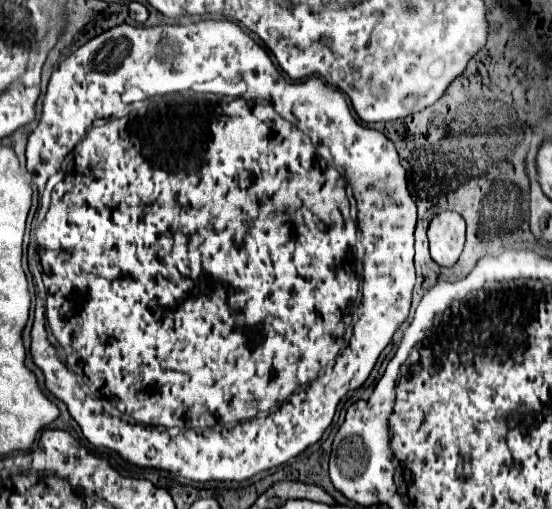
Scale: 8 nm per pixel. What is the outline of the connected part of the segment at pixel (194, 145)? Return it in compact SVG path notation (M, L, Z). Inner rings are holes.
M186 20L186 22L180 22L180 24L164 24L164 26L152 26L152 28L146 28L146 26L130 26L130 24L122 24L122 26L116 26L116 28L110 28L110 30L106 30L106 32L102 32L102 34L100 34L100 36L96 36L96 38L92 38L92 40L90 40L90 42L86 42L86 44L84 44L84 46L80 46L80 48L78 48L78 50L76 50L76 52L74 52L74 54L72 54L72 56L68 56L68 58L66 58L66 60L64 60L64 62L62 62L62 64L60 64L60 66L58 66L58 68L56 68L56 70L54 70L54 72L52 72L52 78L50 78L50 84L48 84L48 90L46 90L46 98L44 98L44 108L42 108L42 118L40 118L40 122L38 122L38 126L36 126L36 130L34 130L34 132L32 132L32 134L30 134L30 138L28 138L28 146L26 146L26 170L28 170L28 174L30 174L30 176L32 176L32 182L34 182L34 184L36 184L36 186L38 186L38 190L40 190L40 192L42 192L42 190L44 190L44 186L46 186L46 182L48 182L48 178L50 178L50 176L54 176L54 174L56 174L56 172L58 172L58 170L60 170L60 166L62 166L62 162L64 162L64 158L66 158L66 156L68 156L68 154L70 154L70 156L72 156L72 158L70 158L70 162L68 162L68 166L66 166L66 170L64 170L64 172L66 172L66 174L64 174L64 180L62 180L62 182L60 182L60 184L58 184L58 186L56 186L56 188L54 188L54 192L52 192L52 204L50 204L50 210L48 210L48 214L46 214L46 220L44 220L44 222L42 222L42 224L40 224L40 226L38 226L38 230L36 230L36 242L38 242L38 246L37 246L37 244L36 244L36 243L35 243L35 241L32 241L32 242L31 242L31 243L30 243L30 246L29 246L29 253L37 253L37 251L36 251L36 250L37 250L37 247L38 247L38 260L40 260L40 270L42 270L42 280L44 280L44 284L46 284L46 316L48 316L48 322L50 322L50 328L52 328L52 332L54 332L54 336L56 336L56 338L58 338L58 342L60 342L60 346L62 346L62 348L64 348L64 350L66 350L66 362L65 362L65 361L64 361L64 360L62 360L62 358L60 358L60 356L58 356L58 352L56 352L56 350L54 350L54 348L52 348L52 344L50 344L50 340L48 340L48 331L47 331L47 328L46 328L46 318L45 318L45 307L44 307L44 304L43 304L43 303L41 303L41 302L39 302L39 303L37 303L37 304L36 304L36 307L35 307L35 317L34 317L34 326L32 326L32 354L34 354L34 362L36 362L36 364L38 364L38 366L40 366L40 368L42 368L42 372L44 372L44 376L46 376L46 388L48 388L48 390L50 390L50 392L52 392L52 394L54 394L54 396L56 396L56 398L58 398L58 400L62 400L62 402L64 402L64 404L66 404L66 406L68 406L68 410L70 410L70 416L72 416L72 418L74 418L74 420L76 420L76 422L78 422L78 424L80 424L80 428L82 428L82 432L84 432L84 436L86 436L86 440L88 440L88 442L90 442L90 444L92 444L92 446L104 446L104 448L110 448L110 450L114 450L114 452L118 452L118 454L120 454L120 456L122 456L122 458L124 458L124 460L128 460L128 462L132 462L132 464L136 464L136 466L144 466L144 468L162 468L162 470L168 470L168 472L172 472L172 474L176 474L176 476L182 476L182 478L188 478L188 480L194 480L194 482L208 482L208 480L236 480L236 482L242 482L242 480L248 480L248 478L252 478L252 476L254 476L254 474L258 474L258 472L262 472L262 470L268 470L268 468L274 468L274 466L280 466L280 464L284 464L284 462L288 462L288 460L290 460L290 458L294 458L294 456L298 456L298 454L300 454L300 452L304 452L304 450L306 450L306 448L308 448L308 446L310 446L310 444L314 444L314 442L318 442L318 440L320 440L320 436L322 436L322 432L324 432L324 430L326 430L326 428L328 428L328 426L330 426L330 422L332 422L332 418L334 418L334 412L336 412L336 406L338 406L338 402L340 402L340 398L342 398L342 396L344 396L344 394L346 394L346 392L348 392L348 390L356 390L356 388L360 388L360 386L362 386L362 384L364 384L364 382L366 382L366 378L368 378L368 374L370 374L370 372L372 372L372 368L374 368L374 364L376 364L376 360L378 360L378 356L380 356L380 352L382 352L382 350L384 350L384 348L386 348L386 346L388 346L388 342L390 342L390 340L392 340L392 336L394 336L394 332L396 332L396 328L398 328L398 326L400 326L400 324L402 324L402 322L404 322L404 320L406 320L406 318L408 318L408 312L410 312L410 300L412 300L412 288L414 288L414 282L416 282L416 272L414 272L414 226L416 226L416 204L414 204L414 200L412 200L412 196L410 196L410 192L408 192L408 180L406 180L406 170L404 170L404 168L402 168L402 164L400 164L400 158L398 158L398 152L396 152L396 148L394 148L394 144L392 144L392 142L390 142L390 140L388 140L388 138L386 138L386 136L384 136L384 134L382 134L382 132L378 132L378 130L372 130L372 128L366 128L366 126L362 126L362 124L358 124L358 122L356 122L356 120L354 120L354 116L352 116L352 114L350 114L350 106L348 106L348 102L346 102L346 96L344 96L344 92L342 92L342 90L338 90L338 88L332 88L332 86L328 86L328 84L324 84L324 82L322 82L322 80L320 80L320 78L316 78L316 76L312 76L312 78L308 78L308 80L304 80L304 82L288 82L288 80L286 80L286 78L284 78L284 76L282 76L282 74L280 74L280 72L278 72L278 68L276 68L276 66L274 66L274 64L272 64L272 60L270 60L270 56L268 56L268 54L266 54L266 50L264 50L264 48L262 48L262 46L260 46L260 44L258 44L258 42L254 42L254 40L252 40L252 38L250 38L250 36L248 36L248 34L244 34L244 32L242 32L242 30L240 30L240 26L236 26L236 24L232 24L232 22L228 22L228 20L198 20L198 22L194 22L194 20ZM162 38L164 38L164 40L166 40L166 42L168 42L168 60L162 60L162 58L160 58L160 56L158 56L158 54L160 54L160 40L162 40ZM268 104L272 104L272 106L282 106L282 108L286 108L286 110L288 110L288 112L292 112L292 114L294 114L294 116L296 116L296 118L298 118L298 120L300 120L300 124L302 124L302 126L304 126L304 128L306 128L306 130L312 130L312 132L314 132L314 134L316 134L316 136L318 136L318 142L320 142L320 144L322 144L322 140L326 140L326 144L328 144L328 148L330 148L330 154L332 154L332 160L334 160L334 164L336 164L336 166L338 166L338 170L342 170L342 174L344 174L344 178L342 178L342 174L340 174L340 172L338 172L338 170L336 170L336 168L332 168L332 166L328 166L328 162L326 162L326 160L322 160L322 158L318 158L318 154L316 154L316 148L314 148L314 146L312 146L312 140L310 140L310 138L308 138L308 136L306 136L306 134L304 134L304 132L302 132L302 130L300 130L300 128L296 128L296 126L294 126L294 124L290 124L290 122L288 122L288 120L284 120L284 118L282 118L282 116L280 116L280 114L278 114L278 112L276 112L276 110L274 110L274 108L272 108L272 106L268 106ZM344 180L346 180L346 182L348 182L348 184L350 184L350 188L352 188L352 194L354 194L354 198L356 198L356 204L358 204L358 228L359 228L359 240L360 240L360 242L362 242L362 246L364 246L364 258L362 258L362 266L363 266L363 273L362 273L362 276L360 276L360 270L358 270L358 266L356 266L356 258L354 258L354 246L356 246L356 232L358 232L358 228L356 228L356 224L354 224L354 220L352 220L352 218L350 218L350 202L348 202L348 198L346 198L346 190L344 190L344 188L346 188L346 184L344 184ZM360 278L362 278L362 282L361 282L361 294L360 294L360 295L361 295L361 297L360 297L360 299L359 299L359 300L358 300L358 301L357 301L357 302L356 302L356 303L355 303L355 304L354 304L354 312L356 312L356 322L355 322L355 324L354 324L354 330L352 330L352 338L350 338L350 342L348 342L348 346L346 346L346 348L344 348L344 352L342 352L342 354L340 354L340 356L338 356L338 352L340 352L340 340L342 340L342 342L344 342L344 332L346 332L346 324L348 324L348 320L350 320L350 310L352 310L352 306L350 306L350 308L348 308L348 304L350 304L350 302L352 302L352 300L356 300L356 296L358 296L358 280L360 280ZM286 310L290 310L290 322L286 322L286 320L284 320L284 318L286 318L286 314L288 314L288 312L286 312ZM73 372L76 372L76 374L80 374L80 376L84 376L84 378L88 378L88 380L92 380L92 382L94 382L94 386L98 386L98 388L102 388L102 398L98 398L98 400L96 400L96 398L92 398L92 396L94 396L94 394L92 394L92 392L90 392L90 386L88 386L88 394L90 394L90 396L86 396L86 394L84 394L84 392L82 392L82 388L80 388L80 384L78 384L78 380L77 380L77 377L76 377L76 375L75 375L75 374L74 374L74 373L73 373ZM104 400L110 400L110 408L114 408L114 414L118 414L118 416L122 416L122 418L130 418L130 422L128 422L128 420L122 420L122 418L116 418L116 416L112 416L112 414L108 414L108 412L106 412L106 410L104 410L104 406L102 406L102 404L104 404Z

